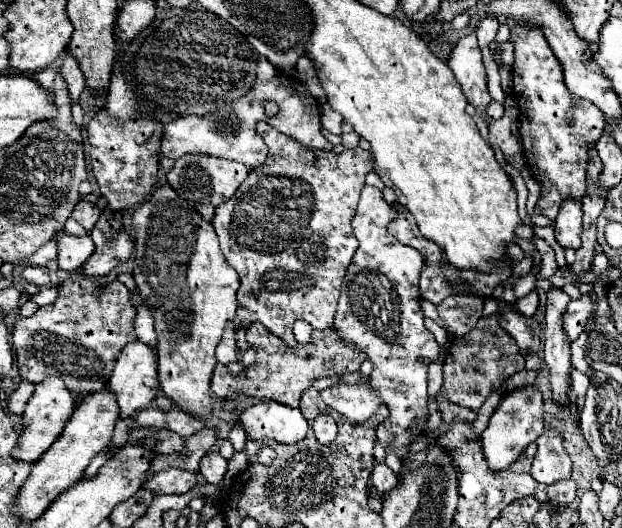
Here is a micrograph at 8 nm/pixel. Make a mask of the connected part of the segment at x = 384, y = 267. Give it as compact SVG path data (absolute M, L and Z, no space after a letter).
M365 186L361 192L361 200L353 218L353 232L359 240L359 248L347 268L347 274L343 278L341 296L337 304L335 314L335 328L341 334L345 344L357 344L363 352L367 352L367 358L375 364L375 370L371 372L371 384L339 384L333 388L327 388L321 392L321 398L327 406L341 412L345 418L363 422L367 420L379 404L387 404L389 418L377 426L377 440L385 450L393 450L399 458L407 458L409 444L421 436L417 428L417 420L427 420L427 366L421 364L423 358L437 358L439 356L439 344L435 342L435 336L425 328L423 324L423 312L419 306L419 272L423 268L423 258L417 254L415 248L403 246L387 232L387 224L397 216L397 212L383 200L383 194L379 188Z

